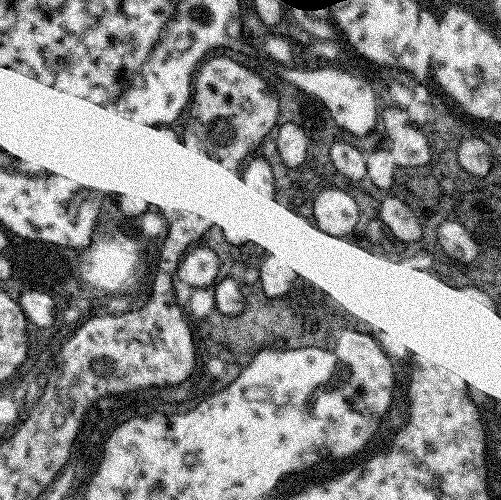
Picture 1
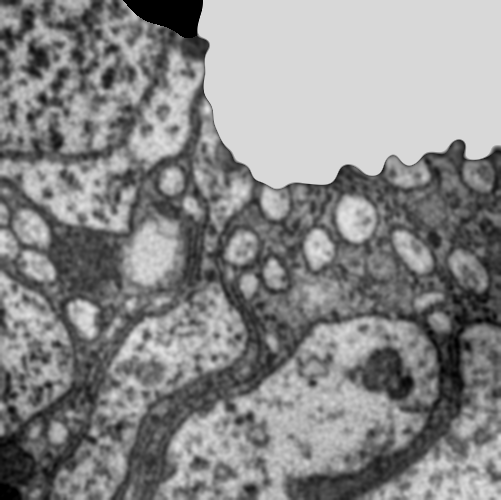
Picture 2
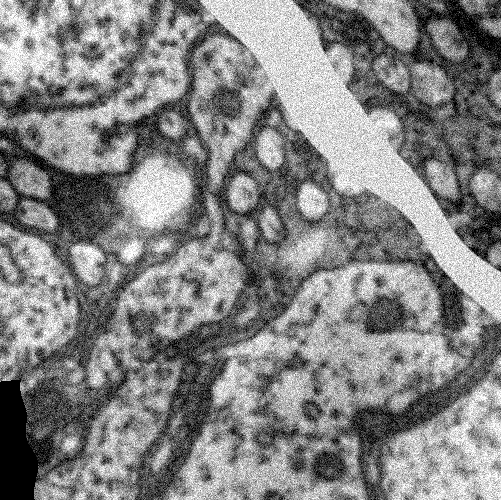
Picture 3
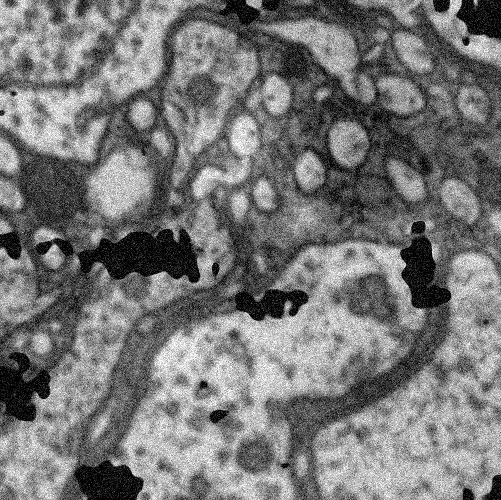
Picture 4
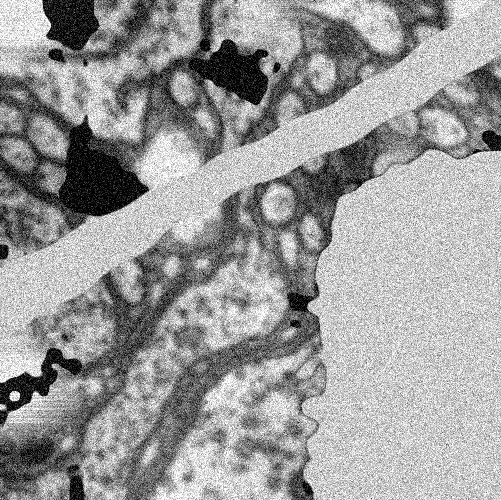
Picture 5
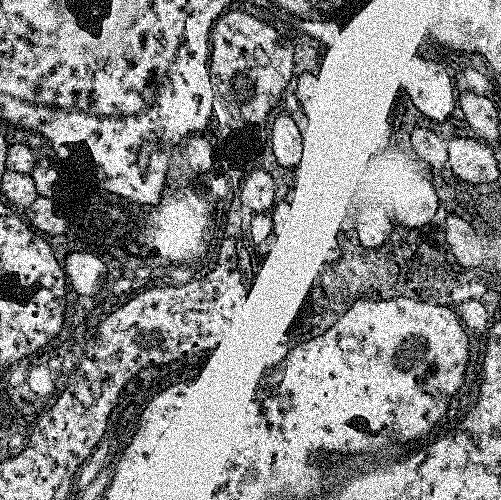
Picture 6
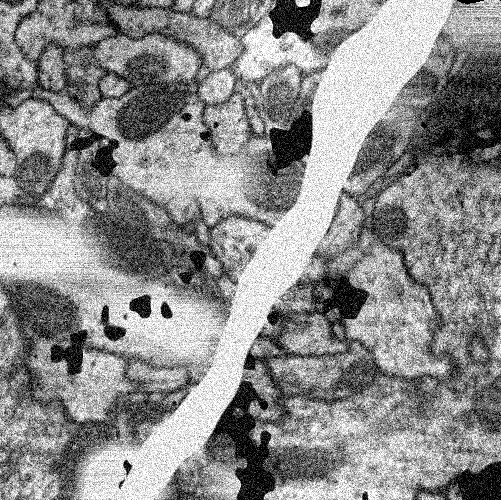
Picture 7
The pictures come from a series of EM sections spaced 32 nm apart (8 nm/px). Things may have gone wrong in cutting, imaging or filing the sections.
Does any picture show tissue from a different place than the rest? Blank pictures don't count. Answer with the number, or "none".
7

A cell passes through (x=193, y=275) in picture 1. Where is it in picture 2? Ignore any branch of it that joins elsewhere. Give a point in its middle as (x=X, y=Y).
(x=243, y=249)

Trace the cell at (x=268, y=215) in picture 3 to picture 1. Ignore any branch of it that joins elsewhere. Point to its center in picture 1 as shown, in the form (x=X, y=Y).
(x=227, y=295)

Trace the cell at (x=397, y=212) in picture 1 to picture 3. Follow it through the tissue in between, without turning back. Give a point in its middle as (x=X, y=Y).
(x=444, y=183)

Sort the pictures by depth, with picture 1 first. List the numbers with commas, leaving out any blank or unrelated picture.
1, 6, 2, 4, 5, 3

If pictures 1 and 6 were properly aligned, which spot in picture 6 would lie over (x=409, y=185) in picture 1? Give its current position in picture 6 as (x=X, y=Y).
(x=477, y=203)

